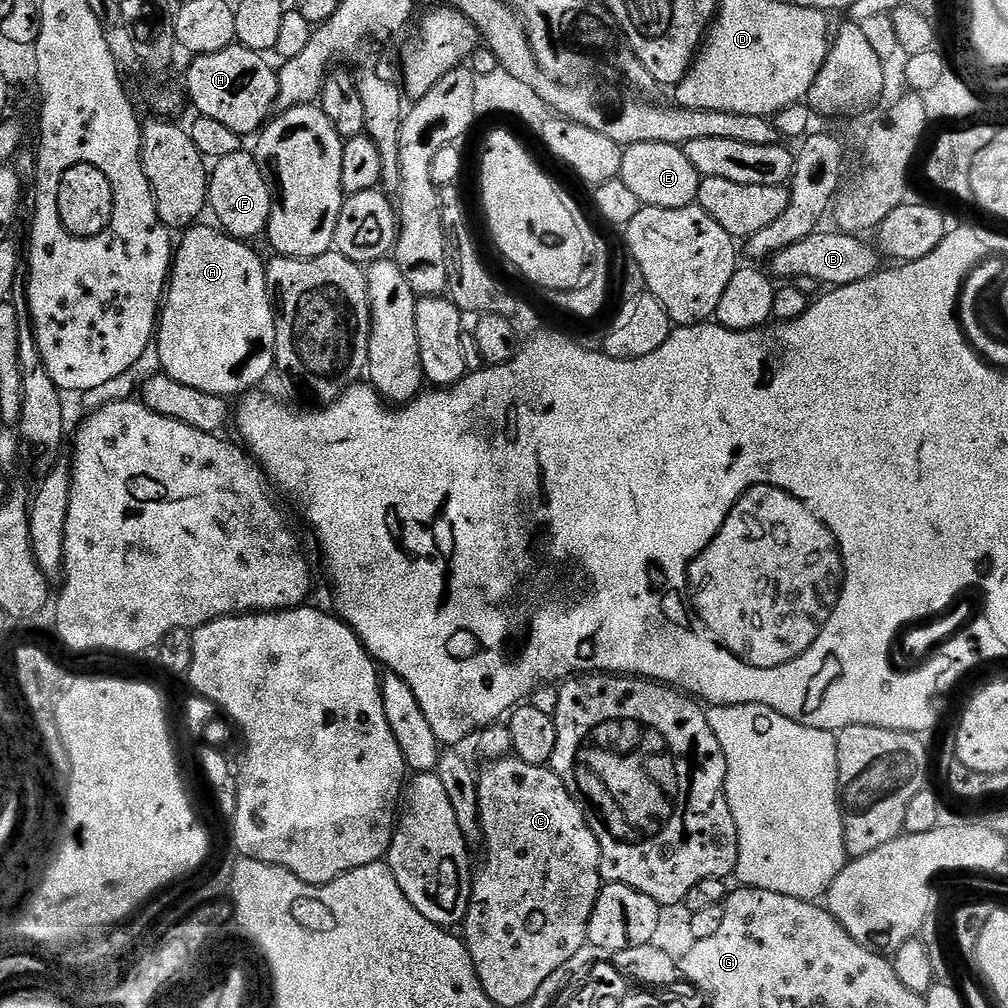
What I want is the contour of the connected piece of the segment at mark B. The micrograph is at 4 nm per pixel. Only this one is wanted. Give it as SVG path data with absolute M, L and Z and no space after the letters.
M817 230L810 238L802 238L802 242L794 242L794 246L786 246L786 250L782 250L777 256L772 257L770 268L773 269L771 268L771 271L777 277L779 277L778 275L787 276L784 278L792 280L799 277L814 278L820 286L839 286L862 282L881 271L881 253L873 245L872 249L867 244L867 239L847 236L845 232L839 230L824 231Z

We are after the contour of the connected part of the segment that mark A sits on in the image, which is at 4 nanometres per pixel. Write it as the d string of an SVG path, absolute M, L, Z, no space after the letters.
M204 222L197 223L195 226L187 229L187 231L181 235L184 237L182 237L181 240L179 237L178 243L175 245L174 259L172 261L172 271L170 273L170 279L166 289L166 299L160 309L160 319L158 321L156 335L154 337L154 356L156 352L157 358L160 359L161 366L164 367L161 368L163 375L174 378L174 382L182 382L182 386L194 386L194 390L202 390L206 394L214 394L215 396L222 396L225 398L236 398L241 394L247 394L253 390L259 389L261 387L260 383L262 383L268 375L273 375L276 366L276 309L272 303L272 293L268 290L268 269L266 267L265 261L263 259L260 261L259 254L256 253L254 249L252 249L253 245L251 243L238 240L235 236L229 236L227 232L221 230L219 227L211 227L212 228L207 228L207 226L204 225Z

